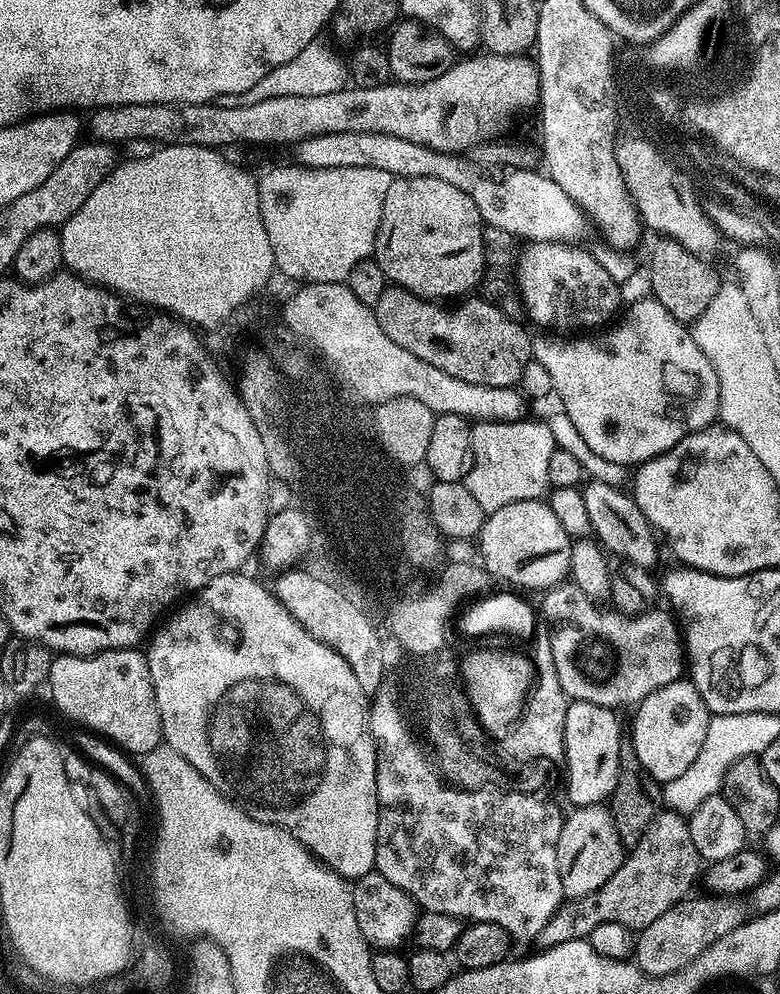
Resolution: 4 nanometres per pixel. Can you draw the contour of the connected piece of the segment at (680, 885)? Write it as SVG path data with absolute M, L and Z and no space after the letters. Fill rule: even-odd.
M671 810L657 811L650 826L646 826L646 834L642 834L640 841L625 855L614 878L610 878L606 886L598 886L594 894L565 899L554 918L542 926L542 934L538 934L534 942L535 947L543 950L562 946L562 942L587 940L595 928L602 926L602 922L618 922L618 926L633 930L644 929L685 899L693 891L692 883L695 880L697 883L701 872L702 861L698 850L694 850L687 819Z

